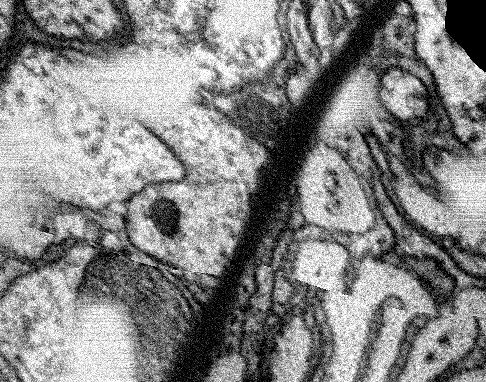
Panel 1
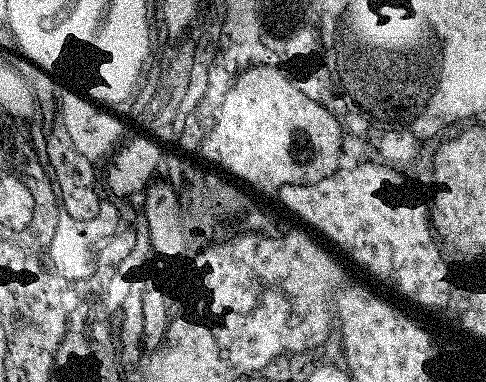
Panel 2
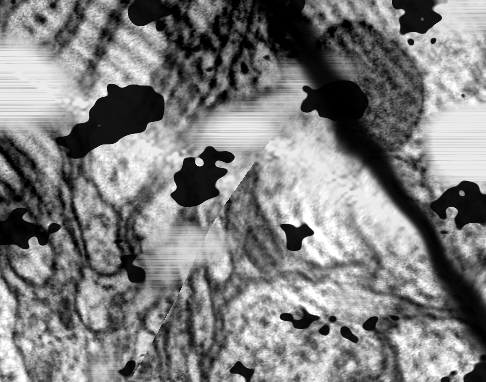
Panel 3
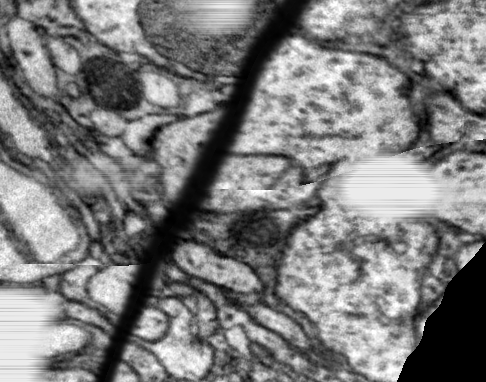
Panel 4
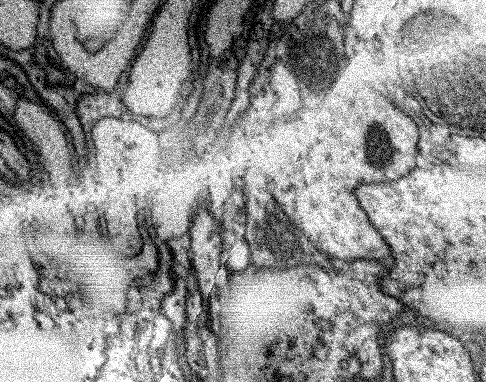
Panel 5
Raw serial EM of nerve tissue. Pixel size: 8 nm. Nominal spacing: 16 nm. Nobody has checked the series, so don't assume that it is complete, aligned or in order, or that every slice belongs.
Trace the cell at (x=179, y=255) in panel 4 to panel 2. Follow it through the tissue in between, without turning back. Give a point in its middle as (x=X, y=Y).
(x=162, y=208)

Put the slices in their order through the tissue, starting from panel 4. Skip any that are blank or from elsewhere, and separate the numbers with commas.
4, 2, 1, 3, 5

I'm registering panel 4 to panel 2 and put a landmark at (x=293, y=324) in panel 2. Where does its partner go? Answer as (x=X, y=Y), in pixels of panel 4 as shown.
(x=401, y=250)

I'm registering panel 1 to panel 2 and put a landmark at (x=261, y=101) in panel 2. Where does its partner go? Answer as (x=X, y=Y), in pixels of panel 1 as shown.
(x=213, y=253)

